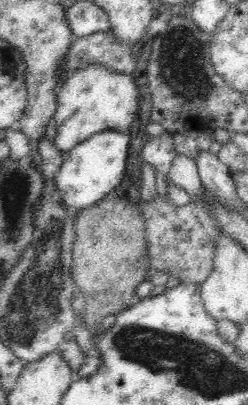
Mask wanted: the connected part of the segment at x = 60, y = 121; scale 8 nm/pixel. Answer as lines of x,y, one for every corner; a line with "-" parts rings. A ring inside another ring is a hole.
89,64
72,71
58,89
55,113
51,123
55,126
53,145
65,156
70,149
102,131
128,131
137,111
137,84
131,74
109,72
99,64

